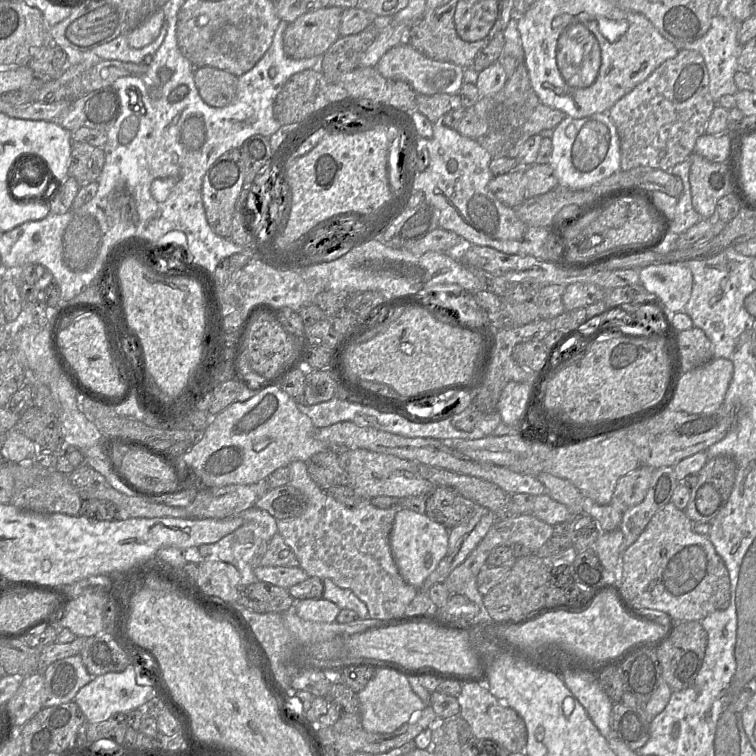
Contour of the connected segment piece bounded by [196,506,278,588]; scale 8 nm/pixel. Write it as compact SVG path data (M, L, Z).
M256 506L243 511L237 516L243 519L243 525L241 527L224 536L216 543L198 546L196 551L204 560L217 560L233 565L239 571L241 585L245 588L259 581L254 574L252 560L263 540L269 543L272 537L278 532L277 519L271 516L267 511L259 509Z

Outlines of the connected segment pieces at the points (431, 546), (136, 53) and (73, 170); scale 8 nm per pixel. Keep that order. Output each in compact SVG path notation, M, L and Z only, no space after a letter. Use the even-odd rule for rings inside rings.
M402 509L397 512L390 533L390 547L402 578L417 590L448 553L449 530L425 514Z
M165 20L165 23L160 29L157 38L150 44L141 48L131 47L128 43L128 33L122 33L115 39L101 44L90 51L93 51L97 56L104 60L120 60L124 62L143 63L143 60L147 55L153 56L158 50L165 39L167 30L168 23Z
M73 142L69 176L74 177L80 186L97 181L103 169L104 159L103 148L84 142Z

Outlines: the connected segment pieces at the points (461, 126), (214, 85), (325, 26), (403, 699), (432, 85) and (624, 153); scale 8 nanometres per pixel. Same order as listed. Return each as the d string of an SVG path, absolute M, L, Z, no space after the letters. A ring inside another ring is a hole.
M501 56L497 62L504 67L507 75L503 89L495 95L480 97L475 105L465 110L465 116L455 129L480 144L492 158L516 158L522 145L531 136L544 130L554 130L565 114L539 100L522 61Z
M195 67L194 82L201 98L212 107L229 105L237 94L238 77L218 68Z
M326 6L289 23L283 37L286 55L292 59L322 57L341 36L342 11L340 7Z
M381 669L357 693L362 728L371 733L391 733L406 724L425 708L412 690L408 677L391 669Z
M401 42L390 48L378 61L375 68L386 79L404 81L417 94L458 94L464 83L464 68L456 64L430 59L407 42Z
M679 50L674 58L662 63L609 110L620 137L621 169L651 167L670 171L693 154L697 139L706 133L707 123L715 107L716 102L709 92L709 73L704 58L695 50Z

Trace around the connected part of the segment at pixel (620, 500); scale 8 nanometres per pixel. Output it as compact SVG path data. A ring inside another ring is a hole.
M647 466L621 477L615 487L610 504L622 514L639 504L647 493L653 469Z

